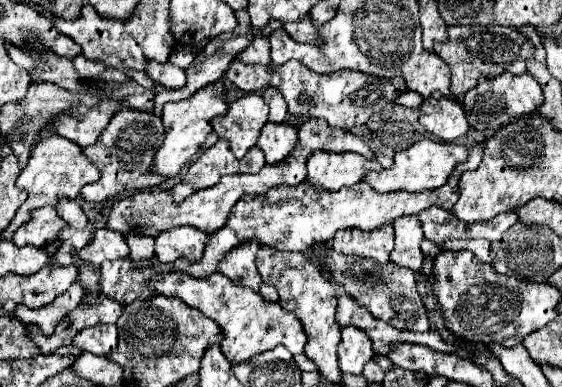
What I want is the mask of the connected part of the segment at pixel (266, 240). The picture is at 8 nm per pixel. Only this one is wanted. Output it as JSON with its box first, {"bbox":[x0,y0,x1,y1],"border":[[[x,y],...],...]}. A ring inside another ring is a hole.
{"bbox":[171,144,483,278],"border":[[[475,144],[469,150],[469,160],[463,164],[457,164],[455,170],[451,172],[447,184],[443,188],[435,188],[431,192],[419,192],[419,194],[409,194],[409,192],[375,192],[367,182],[359,182],[351,188],[341,188],[339,192],[315,192],[311,184],[303,184],[303,200],[301,198],[289,198],[285,202],[269,202],[261,198],[253,200],[239,200],[235,208],[231,210],[231,216],[227,220],[227,226],[209,234],[209,240],[205,244],[203,258],[199,262],[189,262],[185,258],[185,264],[171,264],[171,270],[187,272],[195,278],[211,276],[219,262],[225,258],[227,252],[231,252],[235,246],[241,246],[245,242],[259,242],[261,246],[271,246],[283,252],[305,252],[313,244],[325,244],[333,240],[335,232],[341,228],[361,228],[361,230],[375,230],[381,228],[383,224],[393,224],[399,216],[411,216],[417,214],[429,206],[441,206],[451,210],[459,198],[459,176],[465,170],[475,170],[481,164],[483,156],[483,146]]]}

